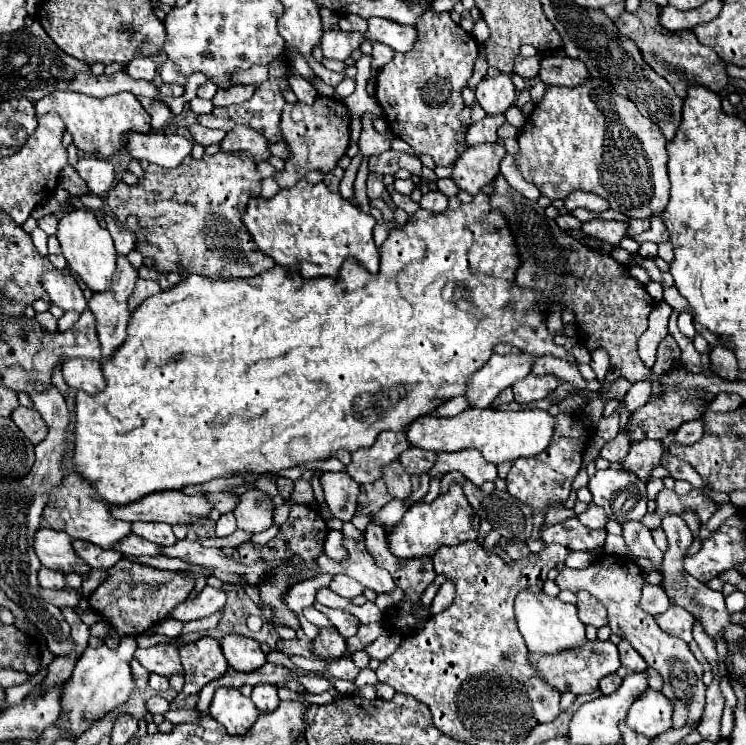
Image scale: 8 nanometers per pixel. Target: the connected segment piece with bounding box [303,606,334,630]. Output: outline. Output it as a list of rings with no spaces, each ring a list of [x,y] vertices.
[[[313,606],[306,607],[303,611],[305,618],[312,624],[327,630],[334,629],[332,622],[321,612],[316,610]]]

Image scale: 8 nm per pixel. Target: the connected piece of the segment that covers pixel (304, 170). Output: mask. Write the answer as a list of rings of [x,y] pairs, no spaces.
[[[319,97],[317,103],[305,105],[305,103],[287,103],[283,107],[281,117],[281,133],[283,141],[289,147],[289,157],[285,159],[285,167],[281,171],[275,171],[275,181],[281,189],[293,187],[297,181],[305,179],[309,183],[319,183],[323,177],[337,165],[337,161],[345,155],[349,147],[349,111],[343,101]]]

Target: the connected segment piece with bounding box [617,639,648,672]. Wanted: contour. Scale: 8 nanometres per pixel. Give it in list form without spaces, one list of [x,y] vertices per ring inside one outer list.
[[[621,639],[621,643],[617,645],[619,647],[619,656],[621,665],[627,666],[631,671],[641,672],[648,668],[644,659],[633,649],[629,641]]]

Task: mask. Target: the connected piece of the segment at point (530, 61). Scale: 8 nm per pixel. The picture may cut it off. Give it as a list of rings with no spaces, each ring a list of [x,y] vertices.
[[[537,53],[537,55],[533,55],[533,57],[517,57],[515,59],[515,73],[517,75],[521,75],[523,79],[533,79],[533,77],[537,77],[537,73],[539,73],[539,63],[541,63],[541,59],[545,57],[545,53]]]

